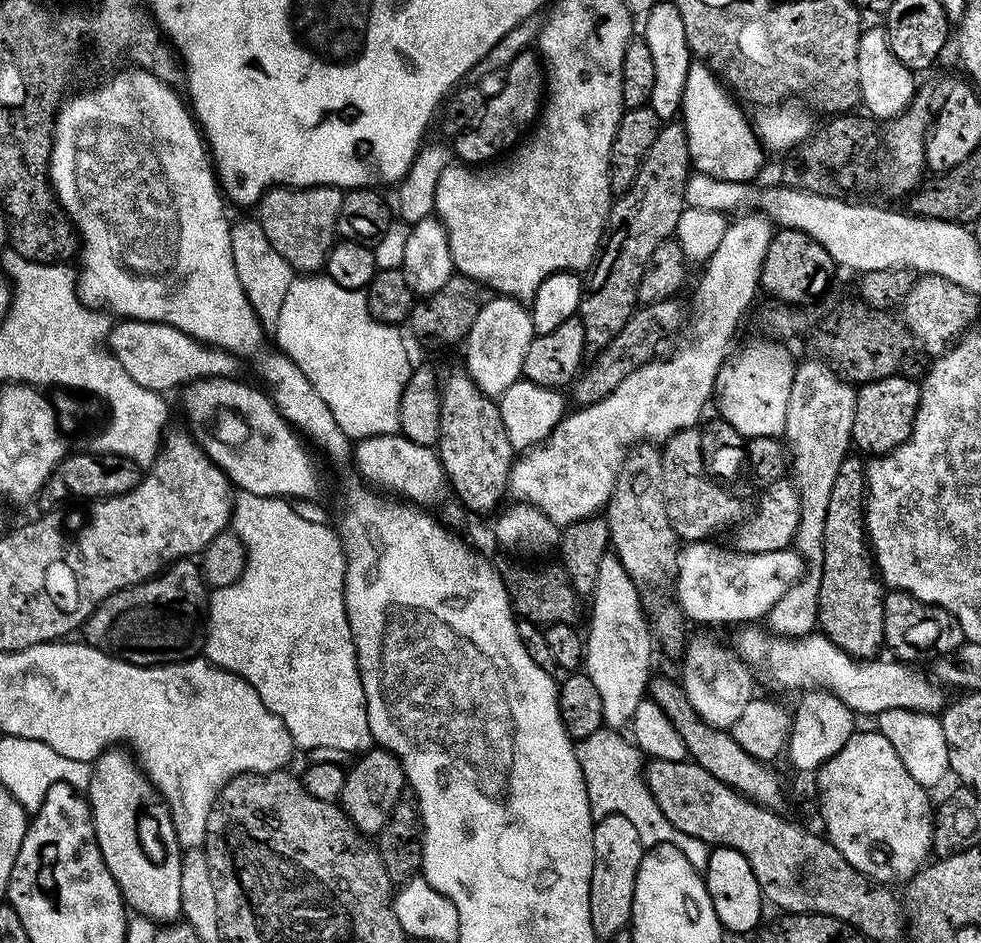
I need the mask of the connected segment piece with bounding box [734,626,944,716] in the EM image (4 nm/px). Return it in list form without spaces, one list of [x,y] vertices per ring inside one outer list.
[[[746,626],[739,629],[734,650],[753,671],[756,670],[757,679],[760,682],[762,680],[772,690],[802,692],[809,688],[824,689],[859,715],[862,713],[878,716],[890,709],[910,709],[912,712],[936,714],[943,709],[942,690],[926,674],[924,676],[916,672],[913,665],[892,658],[857,660],[846,655],[821,632],[787,637],[758,628],[760,627]]]

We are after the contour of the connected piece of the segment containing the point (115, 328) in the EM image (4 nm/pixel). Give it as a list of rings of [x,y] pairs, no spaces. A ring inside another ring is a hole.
[[[121,319],[113,323],[106,341],[107,347],[118,358],[122,370],[138,382],[138,386],[146,386],[146,390],[167,393],[167,388],[185,385],[194,380],[209,378],[232,378],[237,375],[237,357],[222,348],[214,348],[195,340],[190,334],[178,330],[169,324],[159,324],[153,320]]]

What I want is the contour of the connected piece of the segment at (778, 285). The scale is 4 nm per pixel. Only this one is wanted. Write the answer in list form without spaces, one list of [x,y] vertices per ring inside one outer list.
[[[783,228],[773,235],[766,250],[766,258],[760,271],[760,288],[768,291],[774,299],[784,306],[800,306],[816,300],[828,288],[832,280],[834,263],[830,254],[806,233],[794,228]]]

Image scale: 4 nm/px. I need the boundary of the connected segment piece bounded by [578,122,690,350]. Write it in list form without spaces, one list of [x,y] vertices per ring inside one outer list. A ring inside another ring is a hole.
[[[668,122],[661,127],[658,138],[654,138],[650,150],[644,160],[639,161],[638,167],[631,177],[632,185],[624,193],[617,195],[612,201],[612,209],[608,211],[608,220],[604,224],[604,234],[600,241],[594,263],[586,276],[584,292],[580,296],[580,311],[578,318],[584,327],[584,342],[589,349],[603,350],[608,343],[626,326],[638,307],[636,287],[642,282],[644,267],[651,260],[654,250],[663,240],[669,239],[675,233],[679,218],[685,205],[684,185],[690,175],[690,150],[688,135],[683,123]]]

